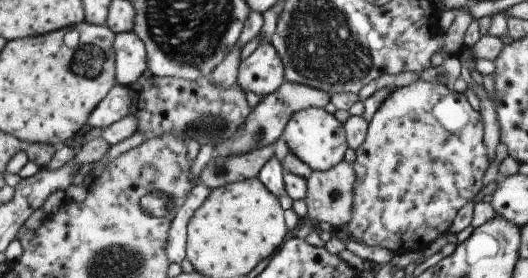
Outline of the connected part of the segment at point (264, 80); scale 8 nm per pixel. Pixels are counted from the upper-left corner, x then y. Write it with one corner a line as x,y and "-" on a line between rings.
270,43
259,45
247,58
239,61
236,82
245,93
267,96
283,81
281,59

